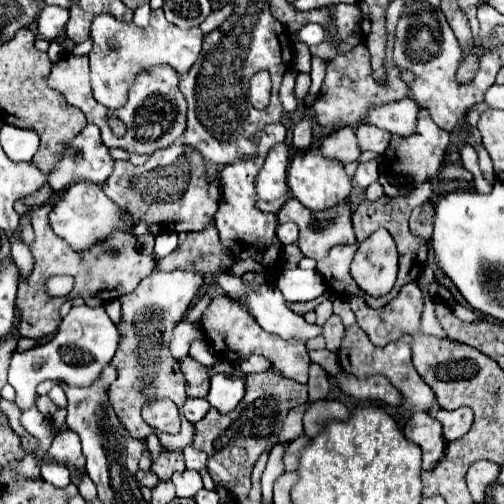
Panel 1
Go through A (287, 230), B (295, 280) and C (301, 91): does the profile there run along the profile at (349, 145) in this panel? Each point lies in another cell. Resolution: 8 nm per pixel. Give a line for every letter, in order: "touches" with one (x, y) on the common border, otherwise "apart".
A: apart
B: apart
C: apart

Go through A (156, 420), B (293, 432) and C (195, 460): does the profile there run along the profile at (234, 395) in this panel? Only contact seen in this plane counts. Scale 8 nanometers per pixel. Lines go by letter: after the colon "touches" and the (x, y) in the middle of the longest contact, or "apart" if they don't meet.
A: apart
B: apart
C: apart

